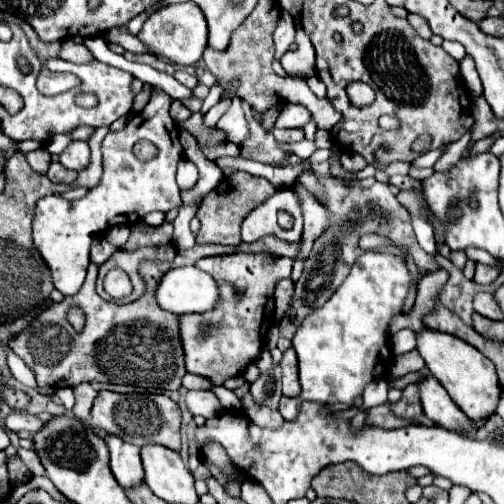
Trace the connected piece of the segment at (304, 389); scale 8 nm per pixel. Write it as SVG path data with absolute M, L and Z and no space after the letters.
M365 251L351 267L351 273L347 279L339 285L339 289L333 293L333 297L313 311L301 327L297 329L293 337L293 349L299 357L299 383L301 393L299 397L281 397L279 413L285 421L297 419L297 413L301 411L301 401L317 401L323 405L347 405L351 407L357 397L363 395L363 389L367 383L381 379L391 363L391 349L389 349L389 325L393 315L401 313L407 293L411 289L411 273L407 267L407 261L397 255L379 253L379 251Z

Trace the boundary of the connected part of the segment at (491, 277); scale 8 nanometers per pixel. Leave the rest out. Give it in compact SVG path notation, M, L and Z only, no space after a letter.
M477 263L477 269L475 269L475 283L477 285L489 285L497 279L497 275L501 273L499 267L489 267L489 265L481 265Z

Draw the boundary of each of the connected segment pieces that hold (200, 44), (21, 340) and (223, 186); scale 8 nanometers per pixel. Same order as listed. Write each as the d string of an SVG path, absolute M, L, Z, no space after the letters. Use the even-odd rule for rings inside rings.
M177 3L177 5L167 5L159 11L155 11L141 27L139 35L137 35L143 45L147 45L147 49L157 55L157 57L167 57L169 61L177 63L177 65L195 65L201 57L203 51L207 47L207 23L205 17L201 13L201 9L193 3Z
M91 263L87 271L87 279L77 295L65 297L61 303L53 303L19 337L15 337L9 343L15 355L19 355L25 361L25 365L35 373L37 385L59 389L59 387L75 387L83 381L87 383L97 381L97 383L127 383L127 385L131 383L135 387L145 387L145 389L149 387L167 389L167 391L181 389L181 379L187 373L187 369L185 369L185 351L179 337L179 315L161 309L157 305L155 293L151 293L149 289L135 303L127 303L127 305L109 303L97 295L95 279L97 279L97 265ZM71 307L79 307L85 313L85 329L79 333L71 329L67 321L67 311Z
M231 173L228 177L224 177L222 181L219 181L217 189L213 189L211 193L205 195L203 203L197 209L197 217L201 221L201 231L197 233L197 243L199 245L205 245L205 243L239 245L241 243L239 225L241 225L243 217L251 209L255 209L255 205L259 201L265 201L269 195L273 195L273 191L277 191L277 187L273 187L267 179L255 177L249 173Z

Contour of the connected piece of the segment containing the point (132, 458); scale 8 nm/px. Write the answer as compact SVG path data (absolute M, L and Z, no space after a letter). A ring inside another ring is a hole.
M107 435L105 443L111 453L111 471L117 479L117 483L123 489L129 489L133 485L141 485L145 471L141 465L139 447L133 447L115 435Z

